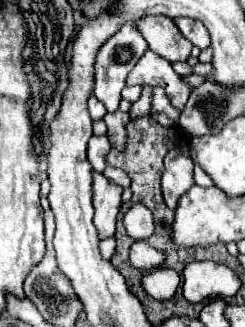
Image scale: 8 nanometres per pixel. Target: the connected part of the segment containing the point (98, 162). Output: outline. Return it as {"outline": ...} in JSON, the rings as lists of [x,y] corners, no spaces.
{"outline":[[[92,137],[88,145],[88,161],[94,167],[94,171],[102,173],[106,167],[106,155],[110,151],[110,141],[108,137]]]}

